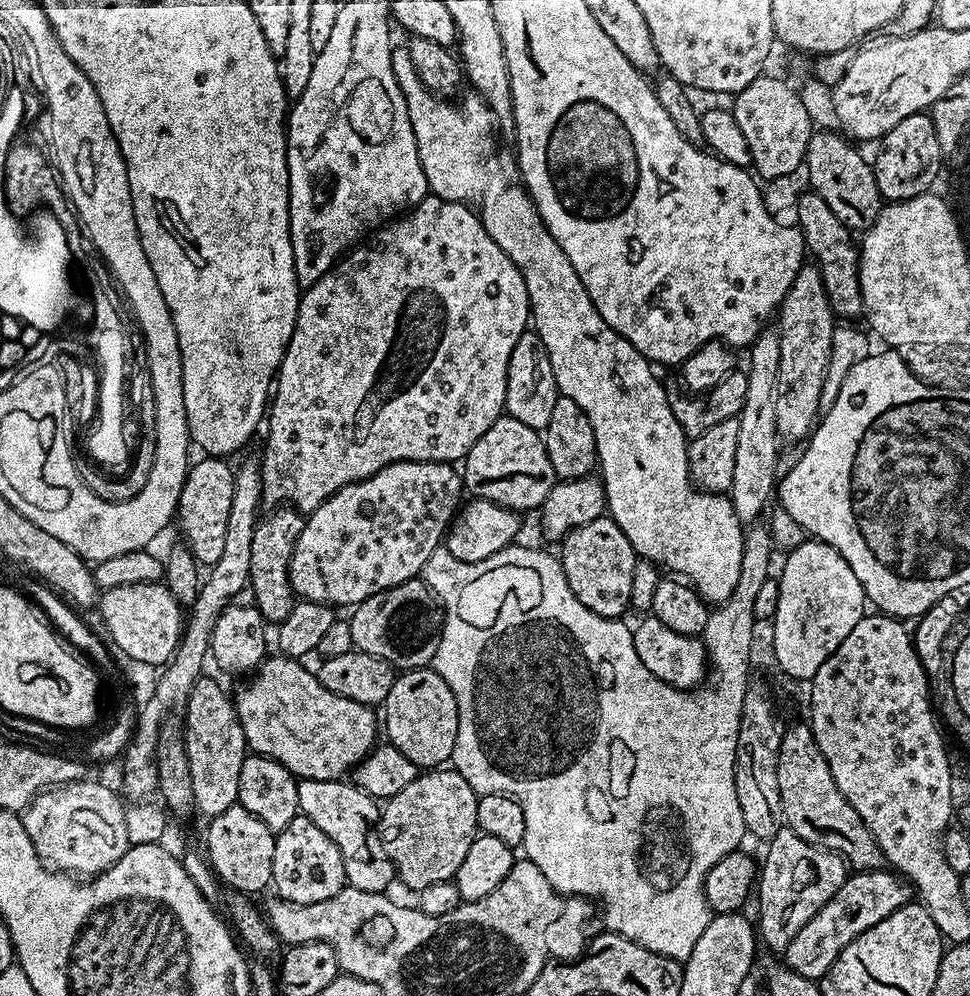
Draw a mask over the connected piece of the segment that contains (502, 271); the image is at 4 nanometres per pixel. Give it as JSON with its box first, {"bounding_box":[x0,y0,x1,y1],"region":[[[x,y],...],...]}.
{"bounding_box":[258,194,530,514],"region":[[[429,194],[407,214],[375,229],[363,246],[353,247],[347,255],[332,265],[327,274],[318,278],[314,286],[303,289],[294,330],[274,381],[274,395],[266,416],[268,437],[264,440],[264,453],[258,456],[262,478],[261,501],[265,505],[272,504],[268,506],[287,502],[297,512],[311,514],[339,488],[354,484],[357,480],[365,480],[387,464],[401,464],[403,460],[463,461],[474,442],[478,442],[478,438],[482,438],[482,434],[486,434],[486,430],[490,430],[492,423],[500,419],[505,411],[510,350],[514,350],[514,342],[518,342],[529,324],[530,305],[522,274],[514,266],[514,262],[510,262],[498,242],[490,238],[479,215],[469,205]]]}

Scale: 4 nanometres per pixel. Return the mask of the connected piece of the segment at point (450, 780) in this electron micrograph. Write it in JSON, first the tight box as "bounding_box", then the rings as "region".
{"bounding_box":[378,766,478,890],"region":[[[452,766],[421,771],[414,782],[410,782],[410,786],[402,786],[398,794],[387,797],[378,821],[378,840],[384,853],[392,861],[395,875],[406,887],[413,890],[438,884],[443,880],[451,881],[458,866],[462,866],[466,859],[466,852],[476,841],[477,835],[478,794],[470,786],[470,782],[466,782],[466,778],[462,778],[462,774]]]}

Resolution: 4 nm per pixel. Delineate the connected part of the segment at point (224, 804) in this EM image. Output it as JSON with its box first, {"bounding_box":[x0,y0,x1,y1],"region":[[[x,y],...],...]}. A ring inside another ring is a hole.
{"bounding_box":[182,679,246,818],"region":[[[197,679],[182,715],[195,811],[211,818],[238,801],[238,774],[246,755],[244,728],[236,713],[233,697],[229,693],[227,696],[216,680]]]}

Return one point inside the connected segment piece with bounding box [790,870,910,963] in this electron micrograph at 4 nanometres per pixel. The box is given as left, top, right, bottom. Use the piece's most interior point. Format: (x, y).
(865, 898)

